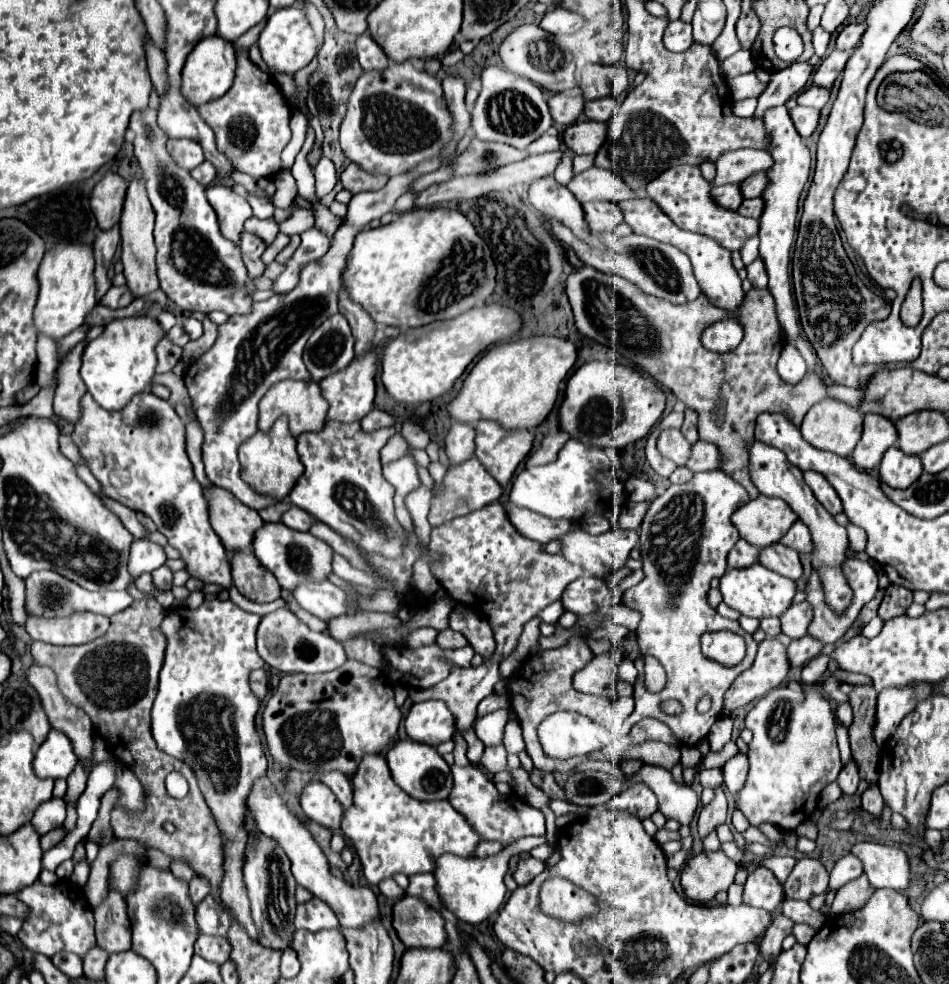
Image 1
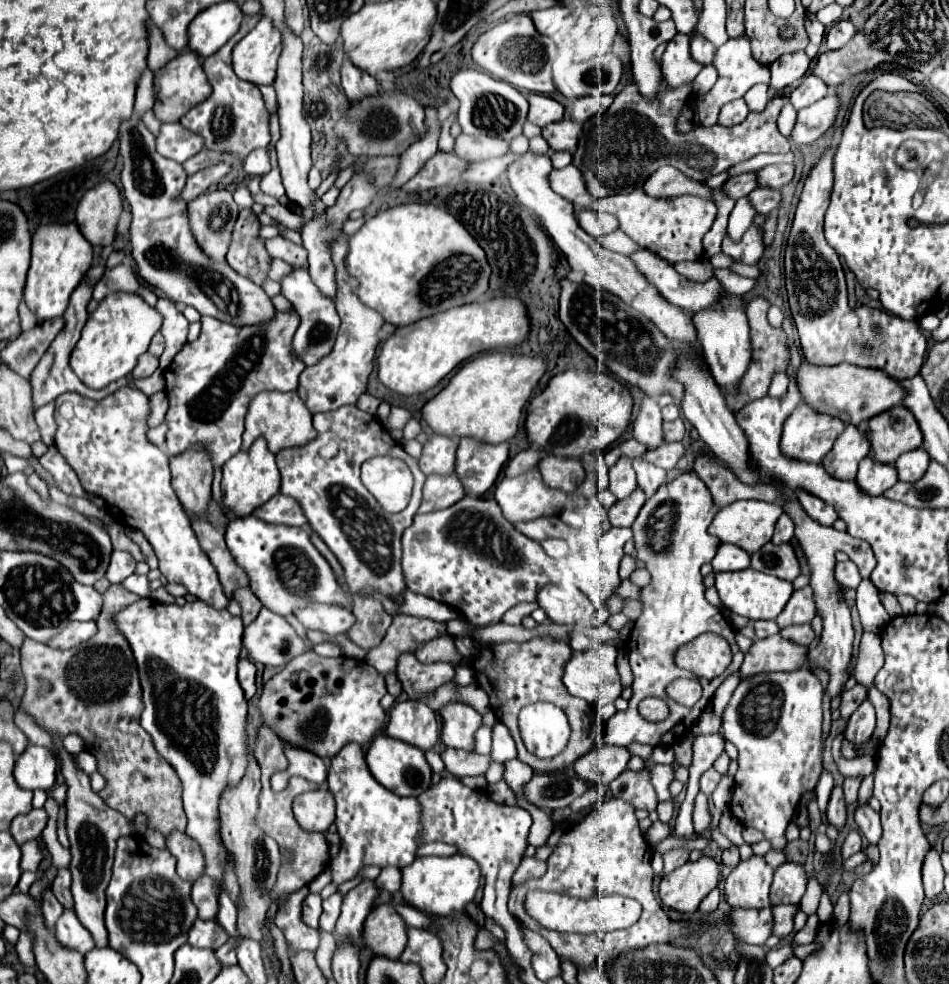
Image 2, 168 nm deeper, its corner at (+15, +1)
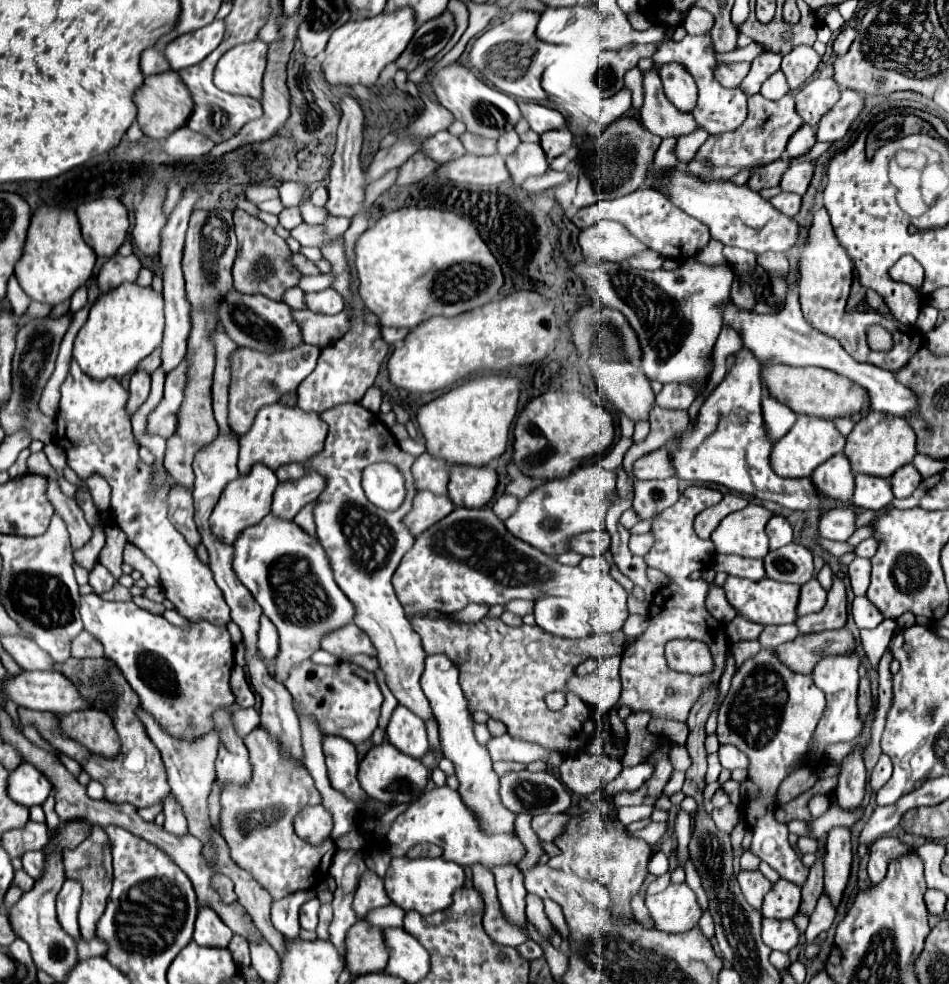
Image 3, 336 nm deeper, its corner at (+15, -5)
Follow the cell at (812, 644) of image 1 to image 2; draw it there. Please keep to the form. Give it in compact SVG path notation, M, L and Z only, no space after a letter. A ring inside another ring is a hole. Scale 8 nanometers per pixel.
M809 623L785 627L785 629L779 631L779 635L781 635L783 639L789 639L789 641L793 641L793 643L797 643L797 645L803 645L803 647L809 647L809 645L813 643L813 639L815 639L815 633L813 633L813 629L811 629Z

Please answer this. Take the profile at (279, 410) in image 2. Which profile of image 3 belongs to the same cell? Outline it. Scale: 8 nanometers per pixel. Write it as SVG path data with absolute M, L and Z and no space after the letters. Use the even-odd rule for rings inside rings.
M279 403L265 405L259 409L251 429L239 441L239 473L247 475L255 463L263 463L271 471L277 471L287 463L305 463L323 449L325 437L327 425L321 421L319 413L301 411L299 407L283 407Z

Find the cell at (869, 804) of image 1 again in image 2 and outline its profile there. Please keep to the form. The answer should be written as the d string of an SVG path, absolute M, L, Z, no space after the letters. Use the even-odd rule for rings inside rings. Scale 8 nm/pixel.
M861 805L855 811L855 823L859 825L861 833L867 837L869 843L877 843L881 837L881 823L879 813L875 813L869 805Z

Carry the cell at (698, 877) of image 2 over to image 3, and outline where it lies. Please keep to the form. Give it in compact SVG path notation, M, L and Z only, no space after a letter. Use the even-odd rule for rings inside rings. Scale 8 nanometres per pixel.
M669 885L663 893L645 897L653 927L663 933L685 933L691 931L699 919L701 909L695 893L685 885Z

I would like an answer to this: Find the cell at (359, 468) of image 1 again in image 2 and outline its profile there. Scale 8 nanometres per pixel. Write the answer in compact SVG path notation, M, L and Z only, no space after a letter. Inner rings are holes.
M355 405L339 407L337 411L329 411L329 413L313 415L313 427L317 429L317 437L313 441L309 441L307 445L301 445L301 447L285 447L277 453L277 467L281 471L281 493L287 497L293 497L301 505L313 531L335 553L335 557L339 559L339 563L345 569L345 577L347 577L347 585L349 585L351 593L363 591L363 593L375 593L381 597L401 595L405 591L405 581L403 581L403 573L401 573L401 537L403 537L403 531L413 523L413 517L419 511L425 473L419 469L417 461L413 457L409 457L401 449L401 445L389 437L387 429L383 429L381 423L373 415L365 415ZM375 455L389 455L389 457L403 459L405 463L409 463L409 469L415 477L413 497L411 497L409 505L405 507L405 511L401 511L397 515L385 513L385 517L383 517L381 505L371 497L371 493L367 493L365 485L359 481L361 463Z

